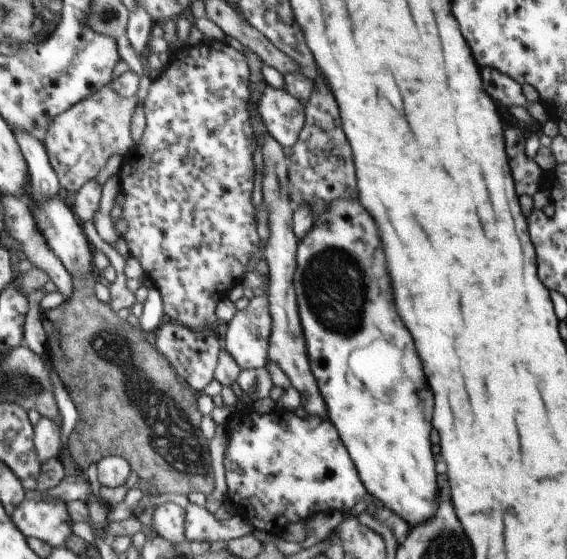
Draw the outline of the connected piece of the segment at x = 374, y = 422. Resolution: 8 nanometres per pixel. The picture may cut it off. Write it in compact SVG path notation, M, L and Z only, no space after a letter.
M352 197L348 199L336 199L336 203L332 203L328 207L328 211L324 211L322 215L314 220L314 226L304 235L304 238L299 241L299 245L296 251L296 269L294 269L294 277L292 277L292 285L294 285L294 291L296 293L296 301L298 301L298 311L300 317L300 323L302 325L302 331L304 335L304 341L306 343L306 353L308 355L308 363L310 365L310 371L316 383L318 385L320 394L324 399L324 405L326 405L326 413L328 420L338 429L338 436L356 469L358 469L358 477L364 485L367 494L370 498L378 499L376 503L380 505L380 501L386 505L386 509L390 509L392 513L396 513L400 519L404 519L404 523L408 523L408 529L414 529L414 527L420 527L420 523L428 521L434 513L436 513L436 507L438 507L438 475L434 471L434 455L432 455L432 443L430 443L430 431L432 431L432 409L434 409L434 397L432 397L432 391L428 387L428 381L426 381L426 375L422 371L422 361L414 349L414 339L412 335L408 333L406 325L402 323L400 315L396 313L396 307L394 307L394 295L392 295L392 283L390 283L390 275L388 275L388 269L386 269L386 255L384 255L384 247L380 243L380 237L378 237L378 227L376 227L376 221L372 219L372 215L368 215L368 211Z

